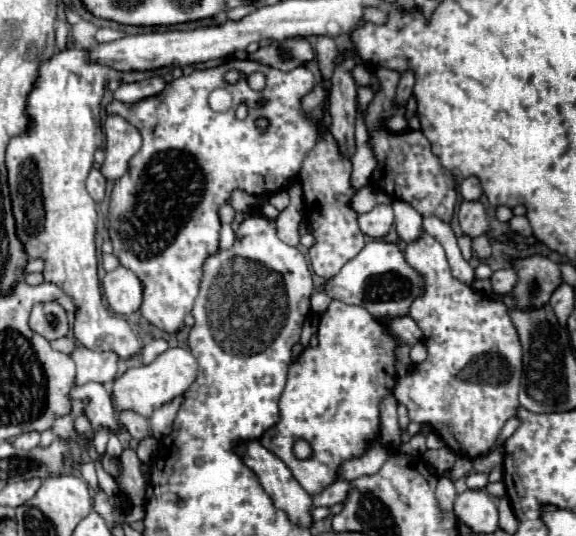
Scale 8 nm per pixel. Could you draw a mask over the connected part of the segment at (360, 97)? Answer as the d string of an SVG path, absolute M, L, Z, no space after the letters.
M359 88L359 90L357 90L357 102L359 102L361 114L367 114L367 106L371 104L373 96L375 96L375 94L373 94L371 88Z

